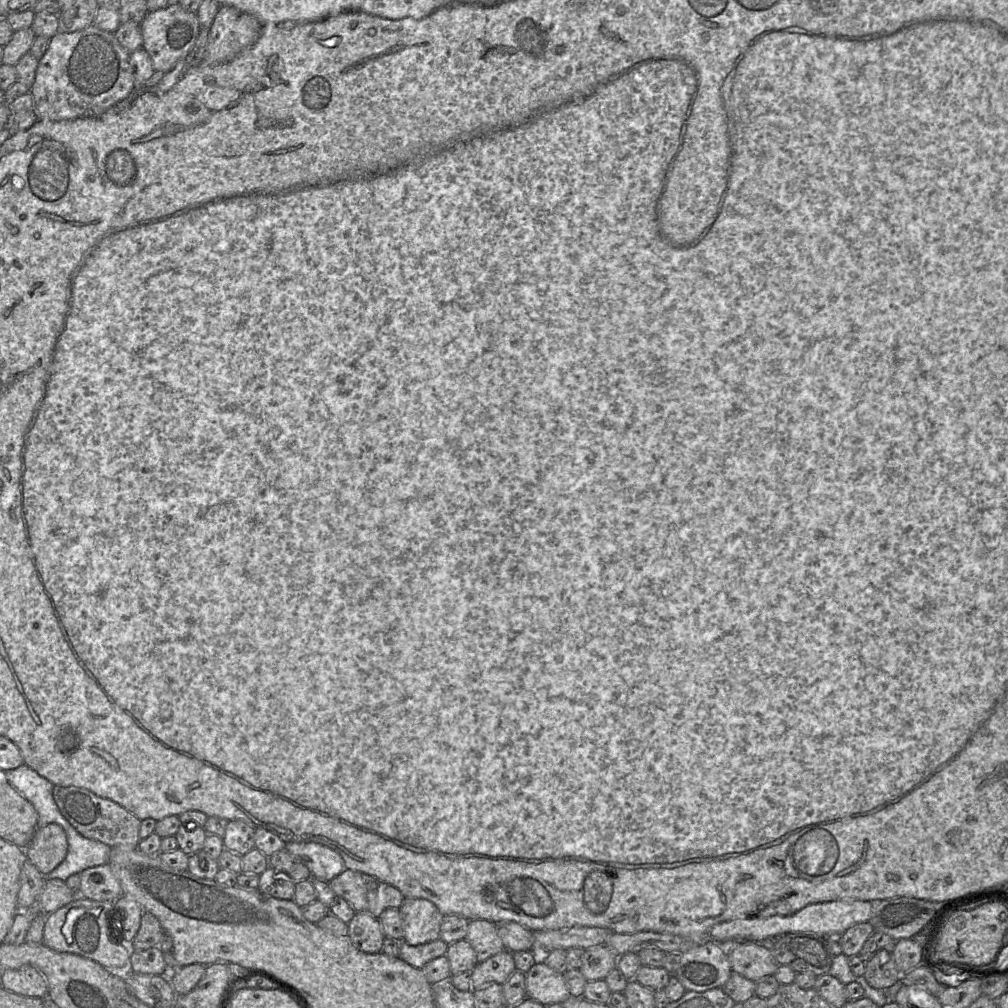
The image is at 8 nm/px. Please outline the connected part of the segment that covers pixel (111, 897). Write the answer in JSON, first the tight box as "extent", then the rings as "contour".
{"extent":[80,863,123,902],"contour":[[[108,863],[80,873],[80,895],[99,902],[114,902],[123,895],[119,880]]]}

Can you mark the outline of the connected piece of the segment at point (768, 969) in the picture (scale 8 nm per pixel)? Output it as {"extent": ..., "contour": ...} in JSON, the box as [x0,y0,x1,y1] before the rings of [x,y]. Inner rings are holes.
{"extent":[720,942,779,982],"contour":[[[734,942],[720,944],[729,956],[733,973],[758,982],[767,976],[773,976],[779,967],[770,950],[756,942]]]}

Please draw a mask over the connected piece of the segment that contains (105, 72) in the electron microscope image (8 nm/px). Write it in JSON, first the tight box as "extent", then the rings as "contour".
{"extent":[29,23,136,120],"contour":[[[93,23],[72,33],[57,32],[39,60],[29,91],[38,120],[98,117],[127,98],[136,88],[129,54],[113,32],[104,31]]]}

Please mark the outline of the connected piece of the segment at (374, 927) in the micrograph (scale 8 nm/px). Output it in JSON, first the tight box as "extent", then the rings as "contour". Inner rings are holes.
{"extent":[348,912,385,954],"contour":[[[356,912],[348,923],[348,938],[360,951],[375,954],[382,951],[385,935],[378,918]]]}

